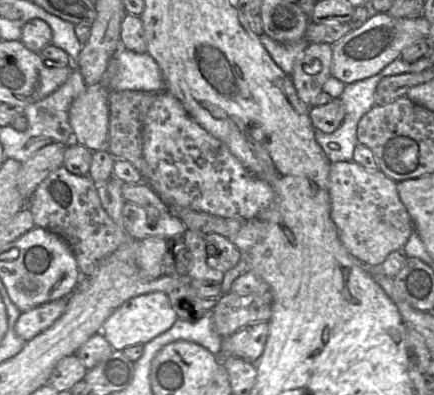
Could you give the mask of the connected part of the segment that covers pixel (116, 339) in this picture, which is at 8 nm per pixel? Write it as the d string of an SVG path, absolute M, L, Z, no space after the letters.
M161 292L139 295L126 301L106 320L101 333L114 350L123 351L133 345L145 345L168 331L178 319L168 294Z

